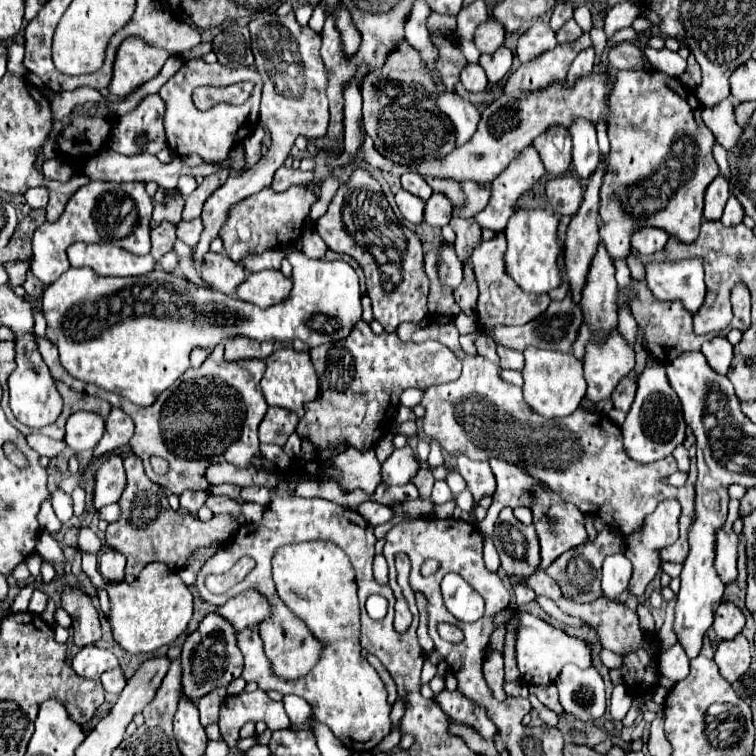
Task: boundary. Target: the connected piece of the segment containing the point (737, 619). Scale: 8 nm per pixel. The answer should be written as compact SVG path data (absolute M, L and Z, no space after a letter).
M724 601L716 611L712 627L718 639L734 639L742 631L744 623L746 623L744 613L734 603Z

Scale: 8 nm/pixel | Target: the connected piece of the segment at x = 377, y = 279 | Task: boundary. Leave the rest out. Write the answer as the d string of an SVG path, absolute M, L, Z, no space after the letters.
M356 169L350 181L344 185L348 191L338 191L328 211L316 221L316 231L336 253L346 253L362 267L366 275L366 295L372 301L374 319L388 331L404 321L418 323L428 313L428 277L424 273L422 241L414 233L414 239L398 223L392 207L388 205L380 183L370 177L368 171Z

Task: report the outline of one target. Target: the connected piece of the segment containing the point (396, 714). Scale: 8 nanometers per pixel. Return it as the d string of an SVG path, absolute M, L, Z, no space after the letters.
M398 697L396 702L392 706L392 711L390 713L390 719L392 721L391 731L393 731L396 728L399 719L402 718L404 713L405 713L405 699L402 697Z

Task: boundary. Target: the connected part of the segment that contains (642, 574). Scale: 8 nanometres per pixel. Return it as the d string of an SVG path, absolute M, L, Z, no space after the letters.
M664 499L652 515L648 515L642 523L642 527L630 535L626 535L626 557L634 565L634 573L630 579L628 591L636 597L644 595L646 585L656 577L660 569L660 551L668 545L672 545L678 539L678 517L680 517L680 503L676 499Z

